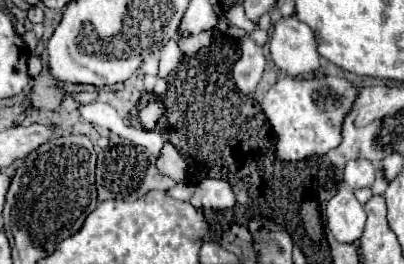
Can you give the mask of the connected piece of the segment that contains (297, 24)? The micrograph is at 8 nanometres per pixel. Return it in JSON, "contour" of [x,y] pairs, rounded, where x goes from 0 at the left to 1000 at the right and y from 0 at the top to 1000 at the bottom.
{"contour":[[[733,61],[698,68],[678,91],[668,205],[678,242],[718,288],[772,280],[797,258],[782,129]]]}

